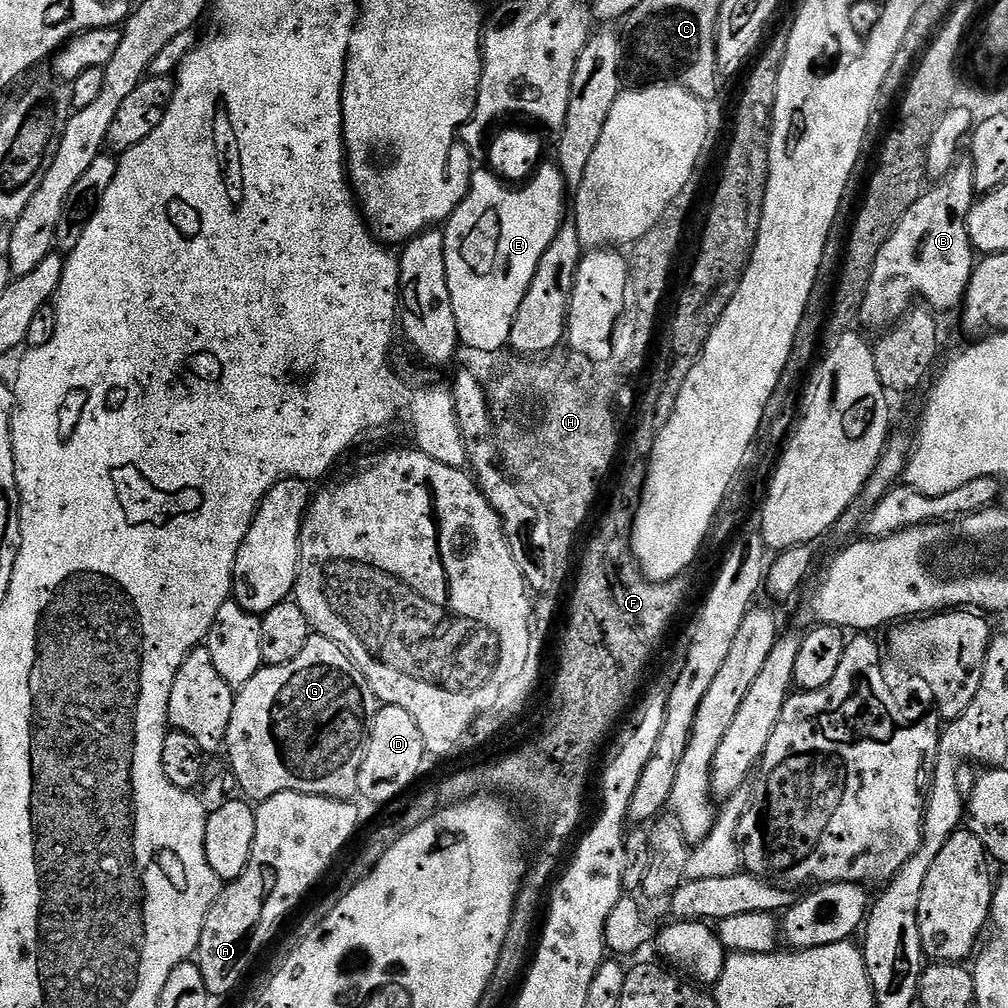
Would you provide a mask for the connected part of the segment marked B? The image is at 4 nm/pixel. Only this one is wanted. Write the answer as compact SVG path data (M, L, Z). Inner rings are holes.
M964 156L943 178L921 193L878 252L862 302L863 327L891 328L913 307L916 298L922 298L936 312L957 309L963 303L976 265L976 252L968 234L969 211L975 201L973 164Z

